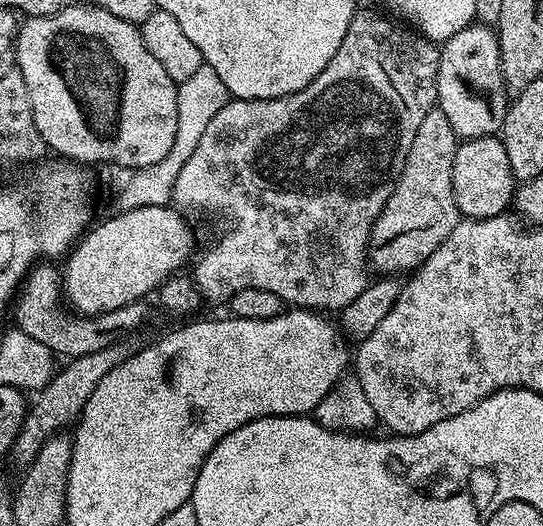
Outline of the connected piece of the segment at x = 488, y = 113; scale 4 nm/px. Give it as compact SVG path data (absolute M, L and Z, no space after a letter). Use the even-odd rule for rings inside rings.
M472 25L461 29L439 47L437 105L449 117L453 133L460 140L486 135L498 136L509 106L509 92L503 84L499 36L490 26Z

